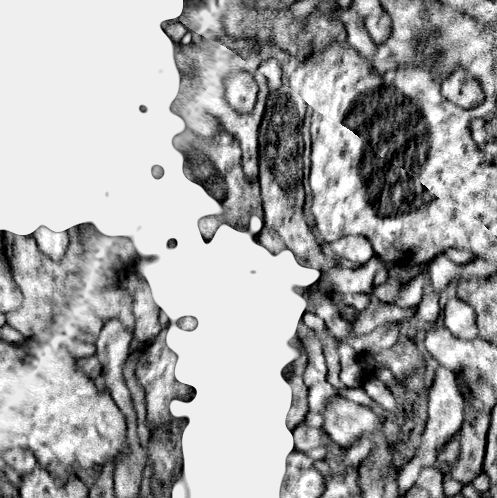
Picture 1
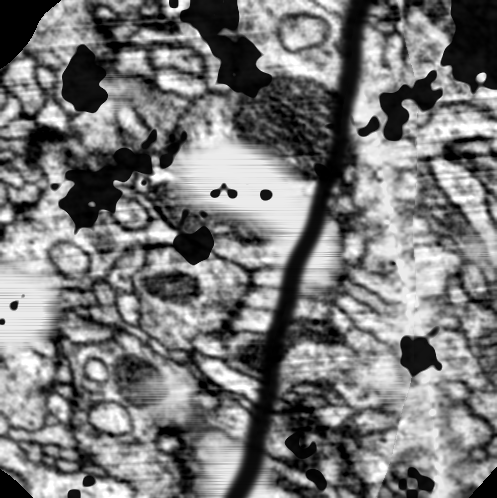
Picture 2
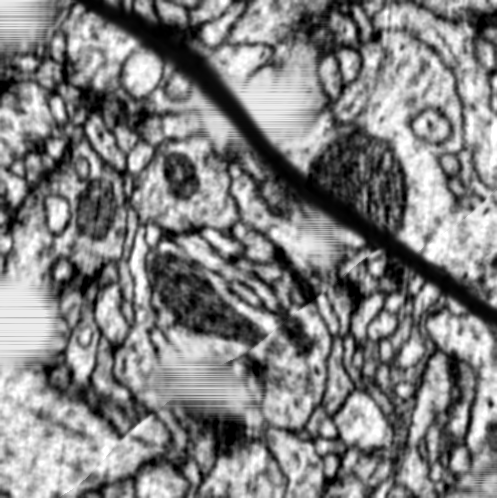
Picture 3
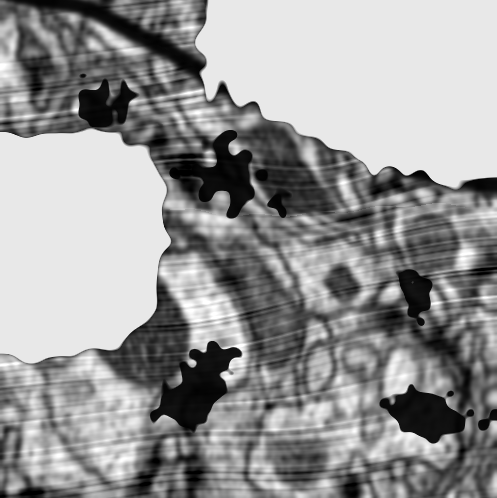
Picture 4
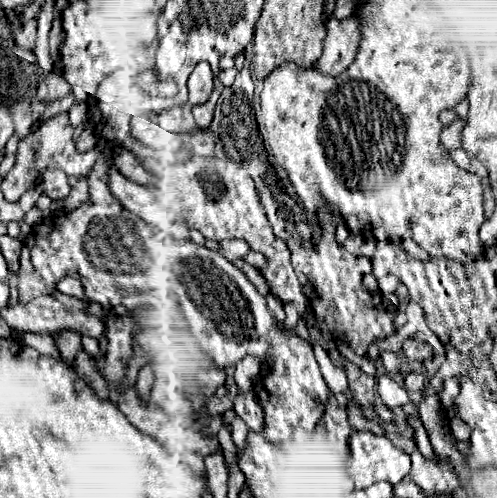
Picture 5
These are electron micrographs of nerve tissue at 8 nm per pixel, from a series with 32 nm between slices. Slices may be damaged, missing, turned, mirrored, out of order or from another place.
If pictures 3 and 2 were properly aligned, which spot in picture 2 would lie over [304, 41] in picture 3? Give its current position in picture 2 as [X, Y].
[124, 77]

